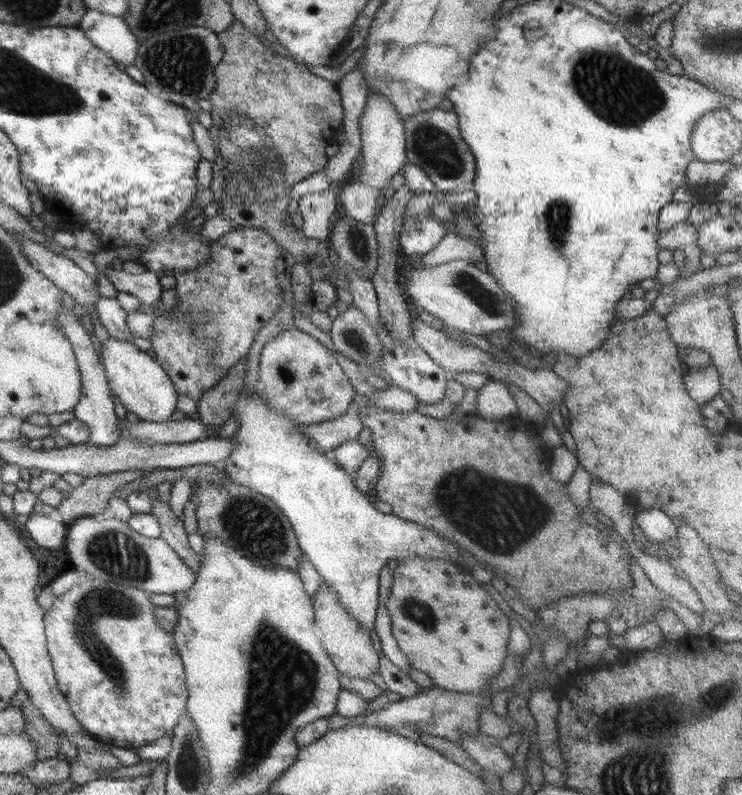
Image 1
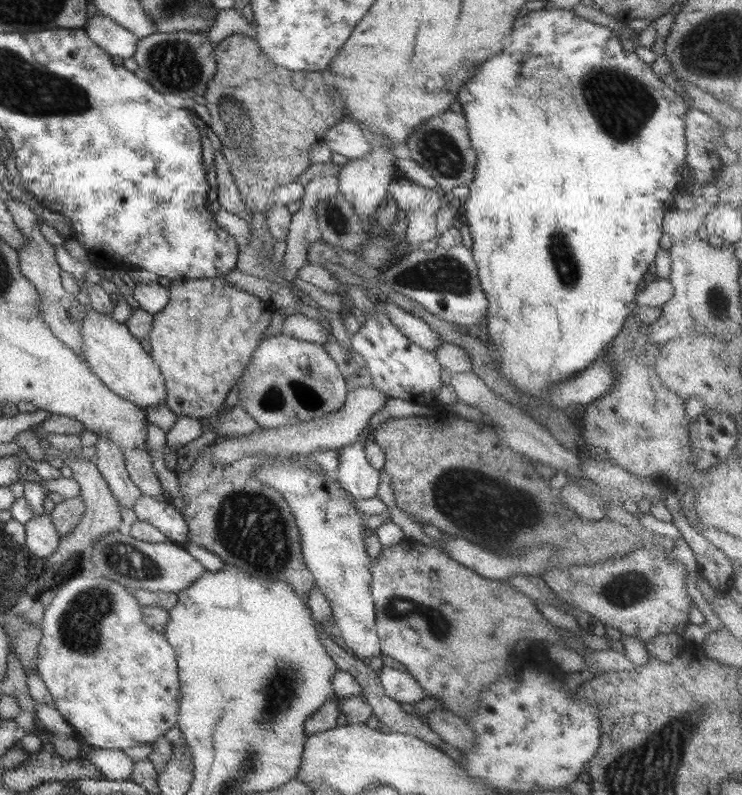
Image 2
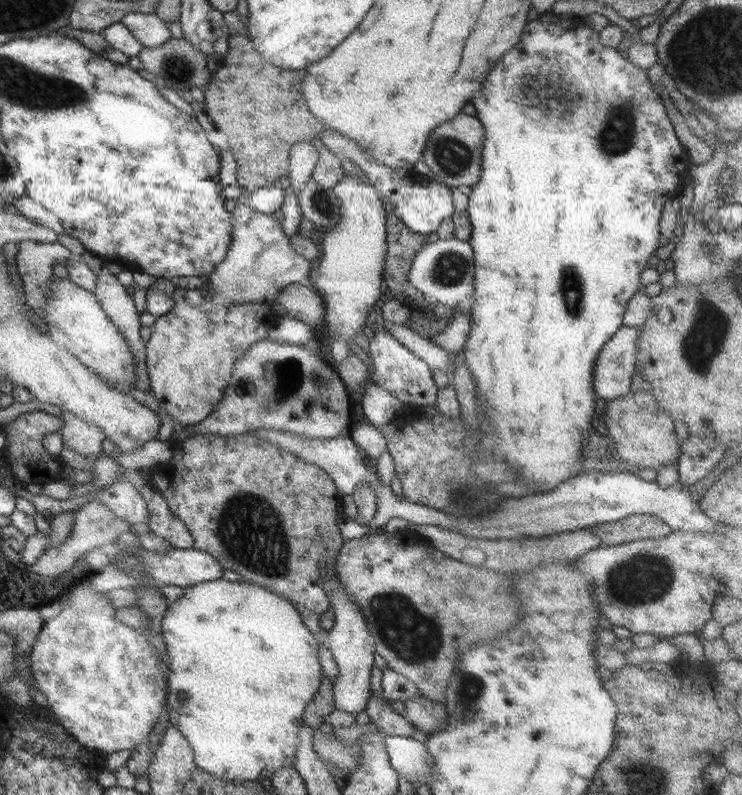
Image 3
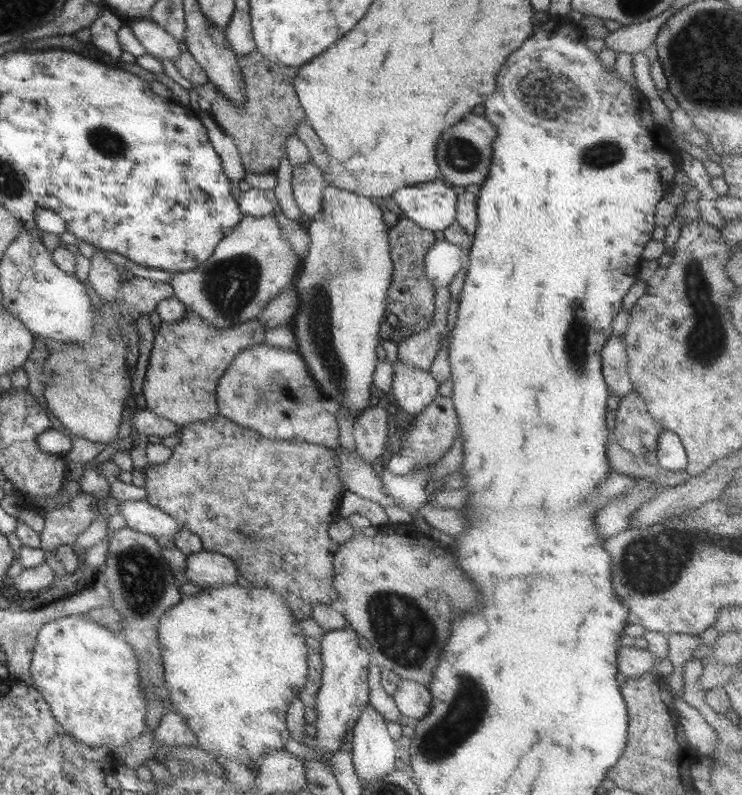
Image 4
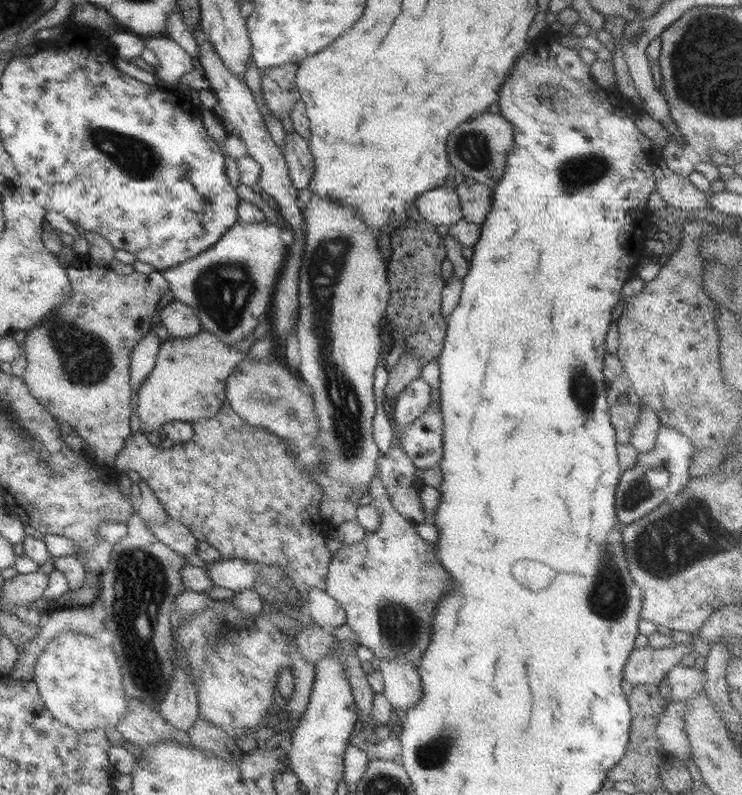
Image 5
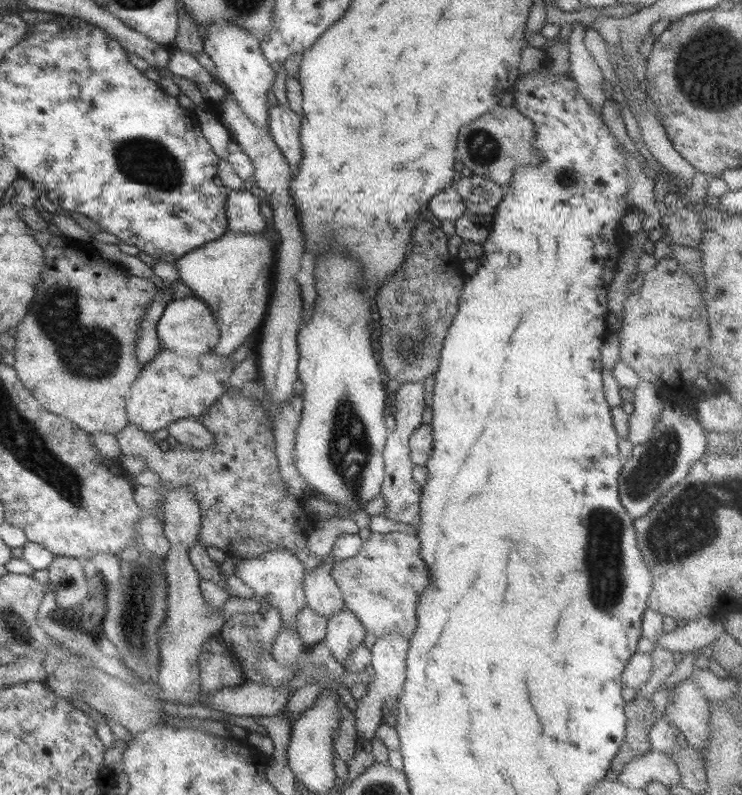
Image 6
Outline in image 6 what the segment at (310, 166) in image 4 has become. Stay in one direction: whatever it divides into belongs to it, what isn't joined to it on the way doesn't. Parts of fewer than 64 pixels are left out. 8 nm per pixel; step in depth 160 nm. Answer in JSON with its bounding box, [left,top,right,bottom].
[266,102,302,173]

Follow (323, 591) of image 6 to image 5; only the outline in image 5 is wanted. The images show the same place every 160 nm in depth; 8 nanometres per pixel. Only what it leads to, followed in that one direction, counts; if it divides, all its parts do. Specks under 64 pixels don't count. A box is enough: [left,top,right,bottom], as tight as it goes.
[305,588,345,629]

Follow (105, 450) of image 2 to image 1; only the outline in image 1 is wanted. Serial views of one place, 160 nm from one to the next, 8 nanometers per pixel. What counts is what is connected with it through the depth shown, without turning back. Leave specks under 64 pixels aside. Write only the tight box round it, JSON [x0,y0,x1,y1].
[57,306,118,448]

